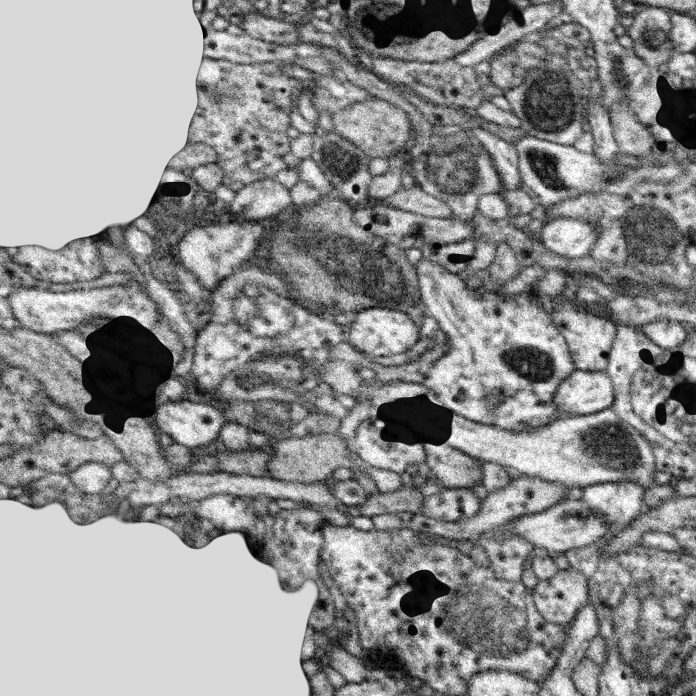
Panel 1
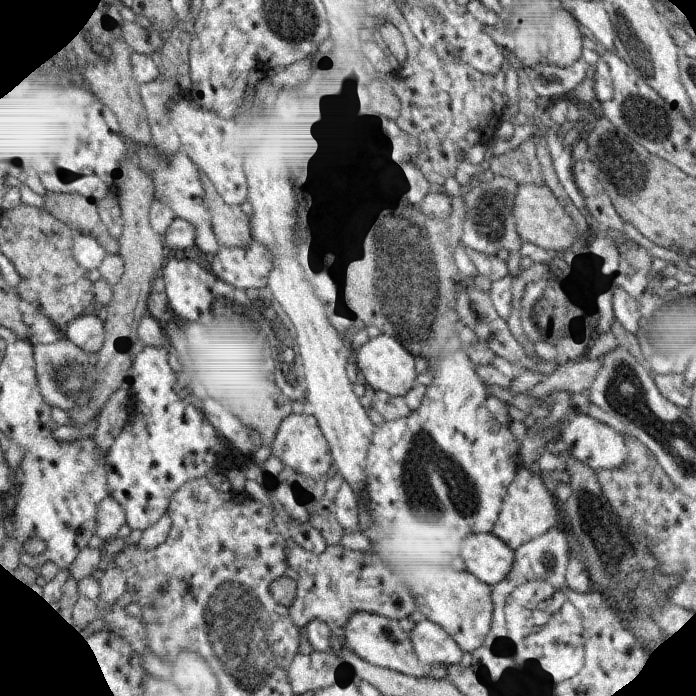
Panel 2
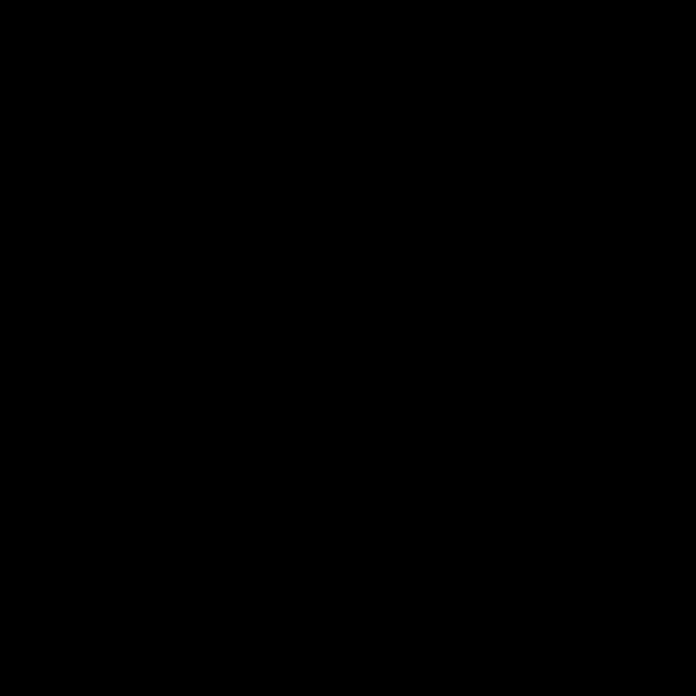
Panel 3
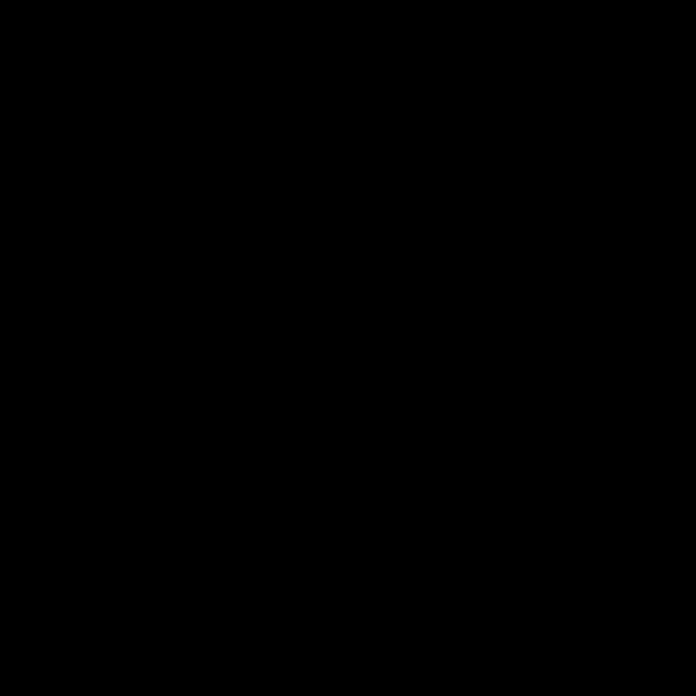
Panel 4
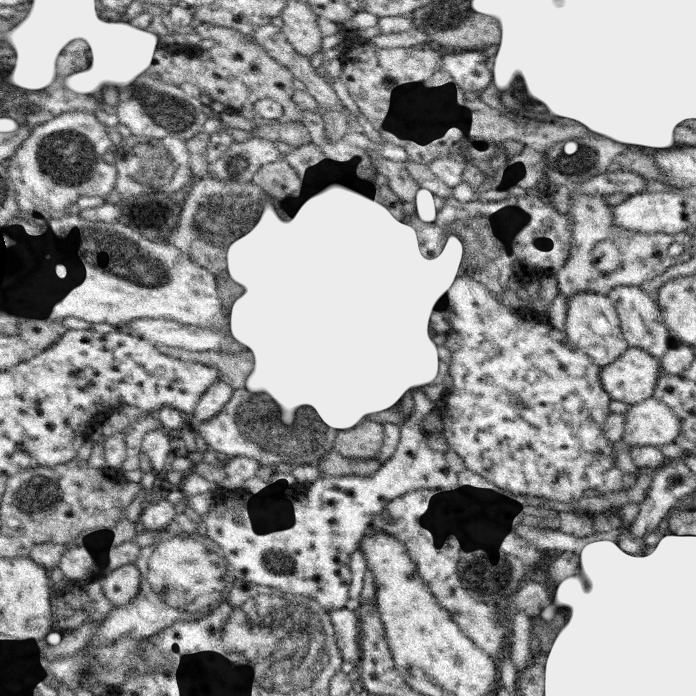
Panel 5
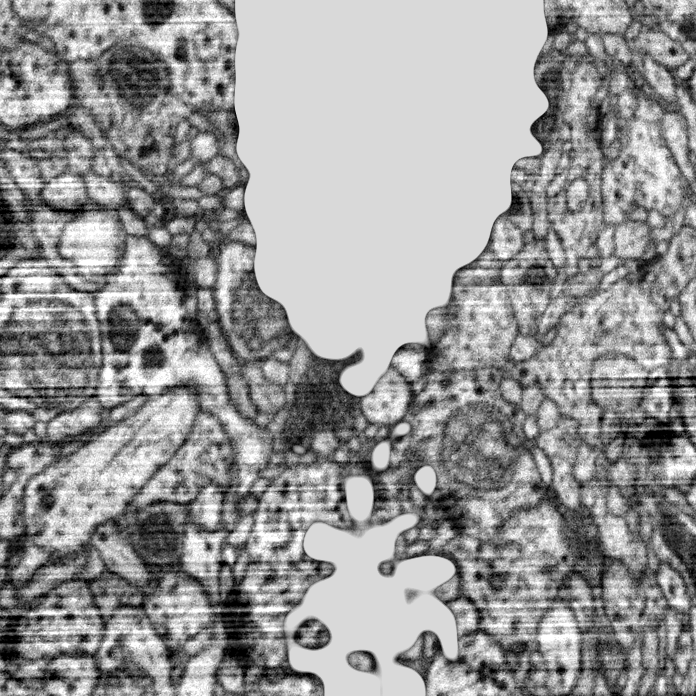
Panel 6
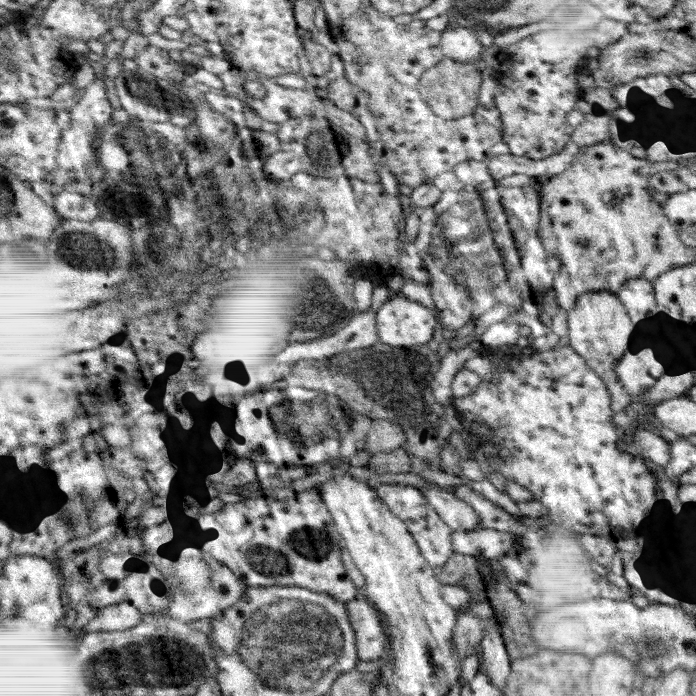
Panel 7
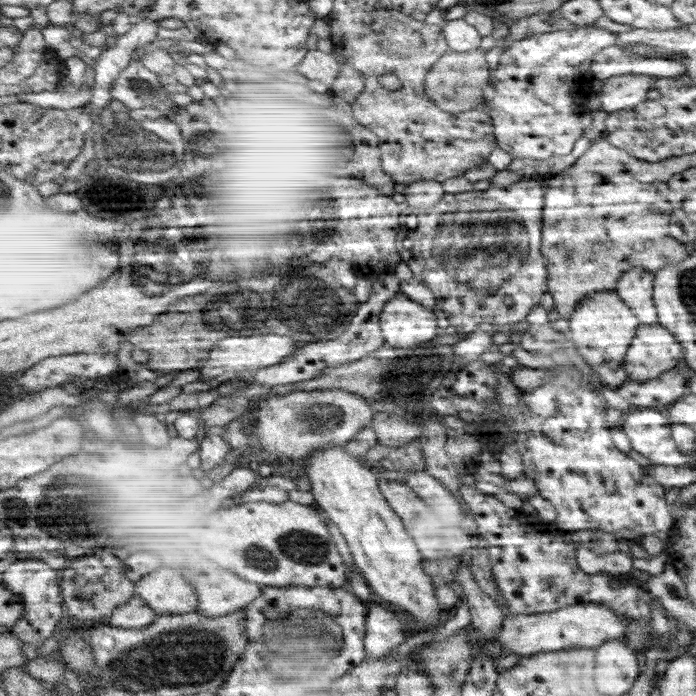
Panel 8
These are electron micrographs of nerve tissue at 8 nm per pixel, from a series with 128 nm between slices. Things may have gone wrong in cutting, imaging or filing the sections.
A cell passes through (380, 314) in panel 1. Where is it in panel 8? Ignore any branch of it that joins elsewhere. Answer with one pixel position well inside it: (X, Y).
(404, 323)

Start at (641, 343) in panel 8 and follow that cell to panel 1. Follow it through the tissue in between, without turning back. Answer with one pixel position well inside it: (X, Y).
(583, 392)

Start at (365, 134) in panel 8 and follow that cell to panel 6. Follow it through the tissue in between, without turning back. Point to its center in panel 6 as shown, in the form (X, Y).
(528, 277)

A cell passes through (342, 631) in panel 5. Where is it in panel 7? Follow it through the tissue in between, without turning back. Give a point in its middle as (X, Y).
(372, 642)

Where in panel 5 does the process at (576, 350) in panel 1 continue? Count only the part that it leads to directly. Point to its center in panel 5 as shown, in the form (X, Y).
(591, 321)

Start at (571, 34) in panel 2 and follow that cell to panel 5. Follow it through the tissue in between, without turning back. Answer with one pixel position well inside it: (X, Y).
(300, 25)

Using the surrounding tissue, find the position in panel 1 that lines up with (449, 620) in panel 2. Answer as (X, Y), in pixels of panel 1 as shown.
(616, 460)

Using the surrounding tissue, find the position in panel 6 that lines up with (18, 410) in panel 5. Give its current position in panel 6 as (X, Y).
(211, 41)

